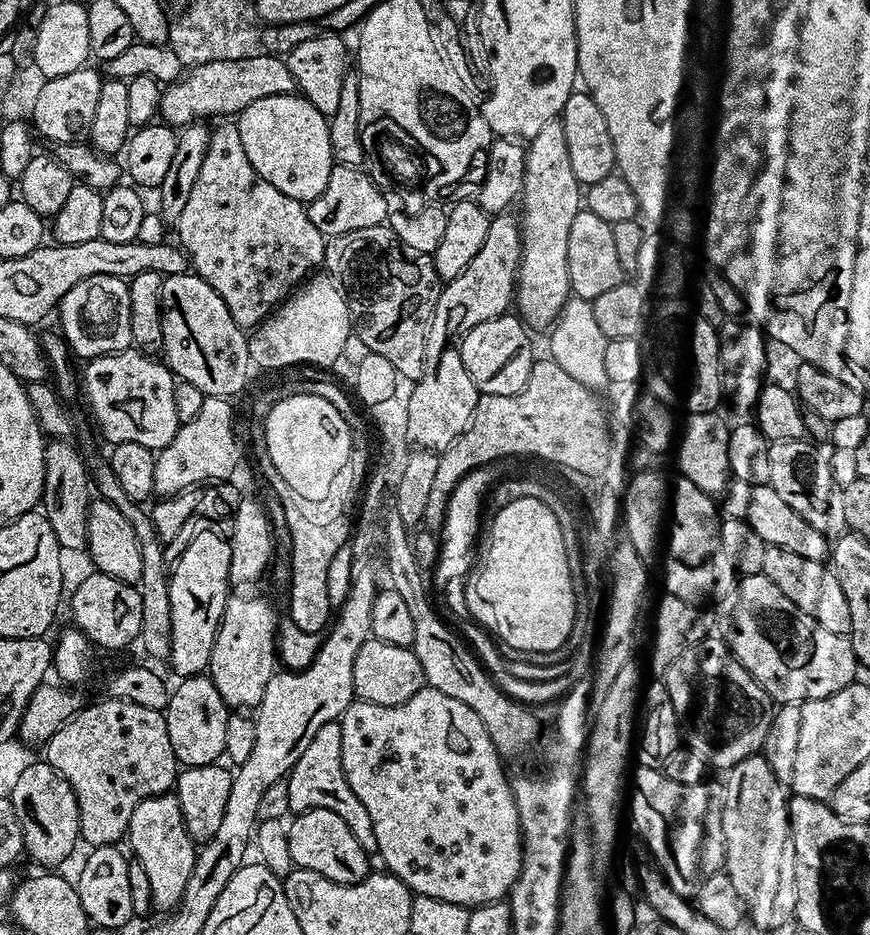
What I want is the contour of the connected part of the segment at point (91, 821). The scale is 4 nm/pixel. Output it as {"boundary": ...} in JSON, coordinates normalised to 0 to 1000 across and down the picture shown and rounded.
{"boundary":[[[123,747],[124,749],[115,749],[111,753],[106,753],[102,755],[93,756],[92,760],[83,767],[78,773],[74,774],[64,784],[61,785],[59,789],[56,789],[53,794],[53,801],[55,800],[55,809],[53,809],[53,815],[57,818],[63,826],[67,828],[71,828],[71,832],[76,832],[76,836],[80,836],[80,841],[85,845],[85,849],[87,850],[87,857],[90,858],[90,866],[92,867],[92,893],[99,899],[102,898],[102,904],[106,905],[129,905],[134,901],[133,898],[141,899],[144,897],[145,891],[147,889],[147,880],[149,879],[149,871],[154,871],[154,862],[159,862],[159,858],[163,858],[168,853],[172,853],[174,851],[186,851],[199,846],[200,840],[202,837],[202,831],[205,829],[205,814],[202,807],[200,806],[200,802],[195,798],[195,787],[192,785],[192,772],[190,770],[190,763],[183,761],[182,759],[172,759],[168,755],[163,755],[162,753],[155,753],[152,749],[145,749],[141,747]]]}

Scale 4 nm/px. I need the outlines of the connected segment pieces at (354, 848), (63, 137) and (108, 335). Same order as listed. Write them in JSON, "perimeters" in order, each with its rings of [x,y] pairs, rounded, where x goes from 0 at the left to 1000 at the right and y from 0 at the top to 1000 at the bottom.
{"perimeters":[[[[359,864],[354,868],[344,870],[339,876],[337,881],[334,879],[330,882],[333,918],[339,927],[361,930],[390,945],[410,945],[424,937],[424,912],[416,909],[411,896],[407,896],[402,883],[398,883],[389,871]]],[[[98,71],[80,79],[71,79],[53,86],[34,125],[45,144],[47,141],[61,155],[97,152],[105,147],[108,118],[113,118],[113,101],[117,89],[116,78],[111,77],[106,71]]],[[[113,293],[90,302],[90,306],[85,306],[69,320],[67,326],[69,350],[67,351],[86,382],[91,383],[93,381],[93,386],[100,387],[114,381],[124,383],[131,376],[145,376],[153,371],[152,354],[149,353],[149,310],[147,305],[148,301],[144,296]]]]}

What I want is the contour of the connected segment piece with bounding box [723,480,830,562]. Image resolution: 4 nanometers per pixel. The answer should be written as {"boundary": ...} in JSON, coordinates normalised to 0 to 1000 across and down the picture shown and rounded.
{"boundary":[[[841,513],[831,535],[833,549],[857,558],[857,563],[862,563],[862,567],[867,567],[867,571],[871,571],[871,575],[876,575],[879,582],[889,586],[908,588],[913,593],[922,593],[922,597],[944,601],[953,598],[953,574],[936,567],[936,563],[931,563],[931,558],[926,558],[926,554],[922,554],[917,545],[903,541],[903,536],[894,528],[894,524],[887,522],[886,518],[863,518]]]}

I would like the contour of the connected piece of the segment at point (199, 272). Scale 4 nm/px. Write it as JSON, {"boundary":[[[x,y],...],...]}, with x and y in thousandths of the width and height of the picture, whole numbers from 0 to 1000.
{"boundary":[[[270,132],[257,133],[245,140],[239,148],[237,169],[228,182],[228,195],[218,203],[214,225],[209,225],[205,241],[206,264],[210,265],[224,294],[239,303],[248,311],[251,319],[260,323],[264,340],[276,351],[293,352],[294,348],[308,341],[337,311],[360,294],[361,289],[372,278],[375,255],[356,237],[353,221],[346,215],[333,212],[310,199],[283,169],[278,160],[278,143],[274,143]]]}

